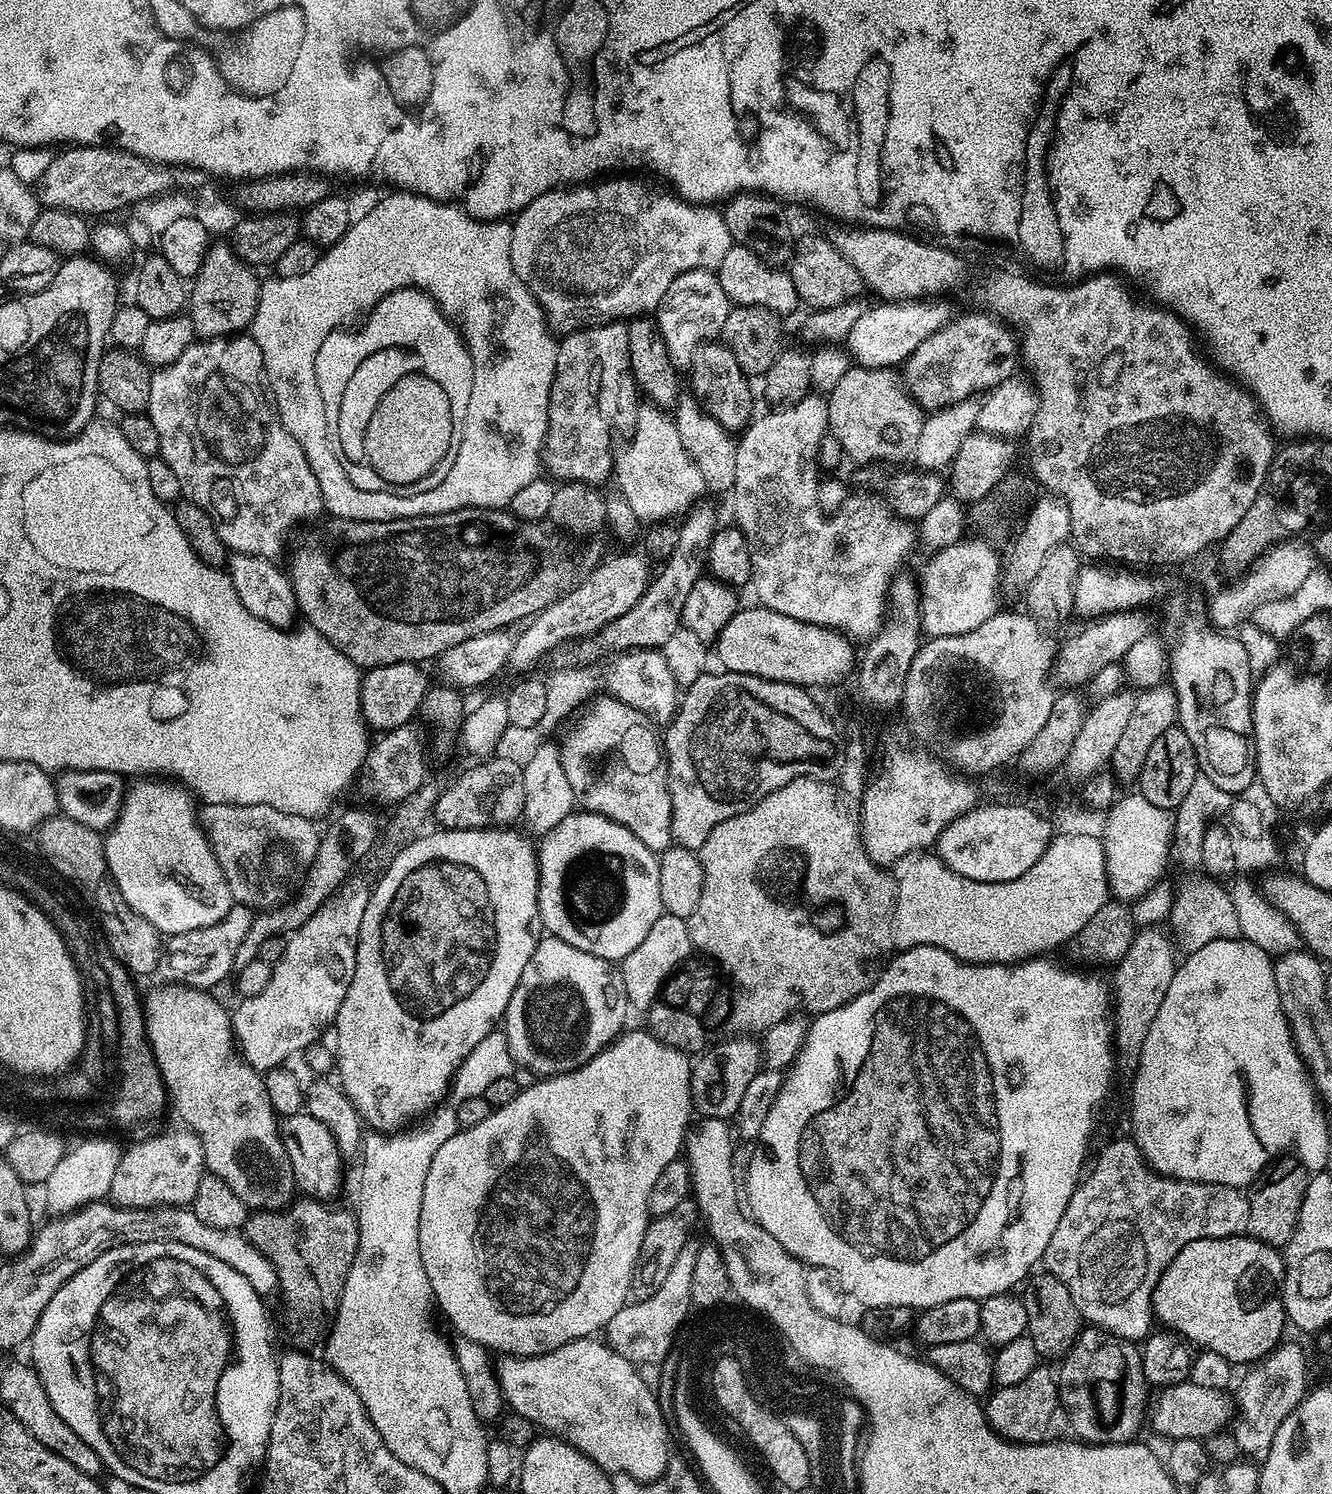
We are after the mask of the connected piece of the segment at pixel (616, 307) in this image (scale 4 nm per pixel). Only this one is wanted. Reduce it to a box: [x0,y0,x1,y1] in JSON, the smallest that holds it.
[510,178,734,337]

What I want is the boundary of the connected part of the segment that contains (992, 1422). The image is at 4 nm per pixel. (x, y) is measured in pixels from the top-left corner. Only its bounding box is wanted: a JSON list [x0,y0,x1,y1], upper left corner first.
[983,1366,1060,1444]

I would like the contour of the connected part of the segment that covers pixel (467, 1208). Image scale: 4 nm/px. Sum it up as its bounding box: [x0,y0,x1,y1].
[418,1030,694,1356]

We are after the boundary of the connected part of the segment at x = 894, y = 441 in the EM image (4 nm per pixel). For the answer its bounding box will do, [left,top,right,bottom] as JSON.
[827,366,926,464]

